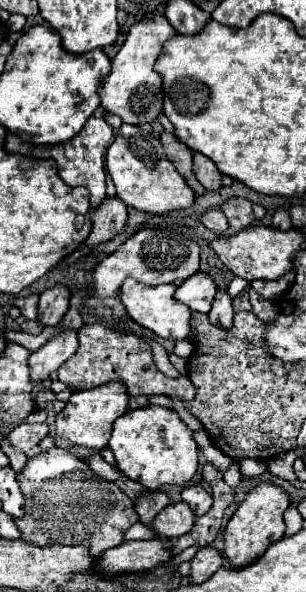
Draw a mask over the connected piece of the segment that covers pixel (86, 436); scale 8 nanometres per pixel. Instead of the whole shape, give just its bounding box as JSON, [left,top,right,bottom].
[55,381,129,451]

